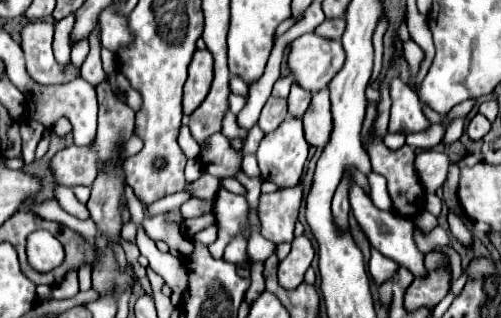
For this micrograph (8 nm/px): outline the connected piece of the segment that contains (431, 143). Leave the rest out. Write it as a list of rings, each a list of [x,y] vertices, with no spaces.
[[[435,125],[427,133],[406,135],[406,144],[411,145],[413,149],[433,149],[435,145],[439,145],[441,137],[443,137],[443,129],[441,129],[441,125]]]

